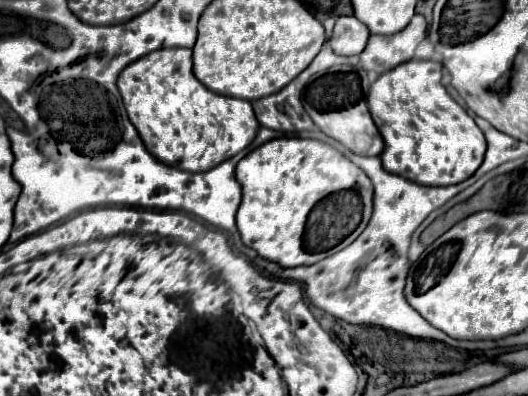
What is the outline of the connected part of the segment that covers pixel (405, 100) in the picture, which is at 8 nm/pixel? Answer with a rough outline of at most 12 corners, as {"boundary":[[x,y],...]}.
{"boundary":[[438,61],[382,73],[366,97],[386,171],[456,185],[484,161]]}

